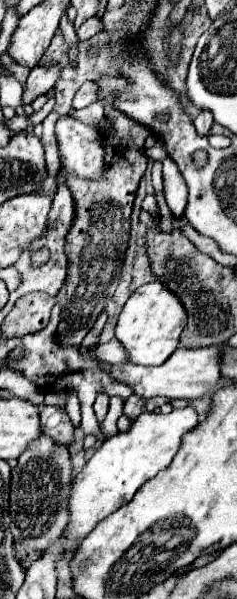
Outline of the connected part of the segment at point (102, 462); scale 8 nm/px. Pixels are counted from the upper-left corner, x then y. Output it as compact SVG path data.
M192 407L174 409L168 415L164 413L142 413L134 419L130 431L118 433L112 439L106 439L90 461L82 467L82 471L72 481L70 497L68 497L68 513L70 521L64 529L62 549L68 555L78 553L80 541L110 513L114 513L120 505L128 503L134 493L142 487L144 481L152 479L158 471L166 469L180 449L180 439L192 427L196 427L196 411Z

